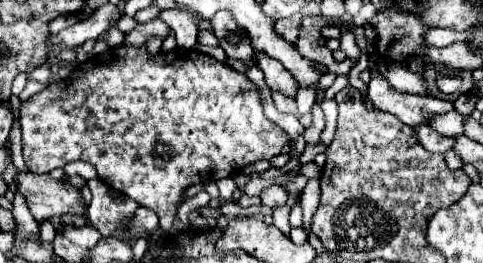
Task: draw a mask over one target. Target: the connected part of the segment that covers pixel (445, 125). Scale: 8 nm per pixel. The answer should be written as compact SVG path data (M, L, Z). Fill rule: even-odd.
M452 110L452 112L446 112L446 114L442 114L442 116L436 116L436 118L430 120L428 124L430 124L434 130L438 130L440 134L458 136L458 134L462 134L462 130L464 130L462 120L464 120L464 116L462 116L460 112L456 112L456 110Z

